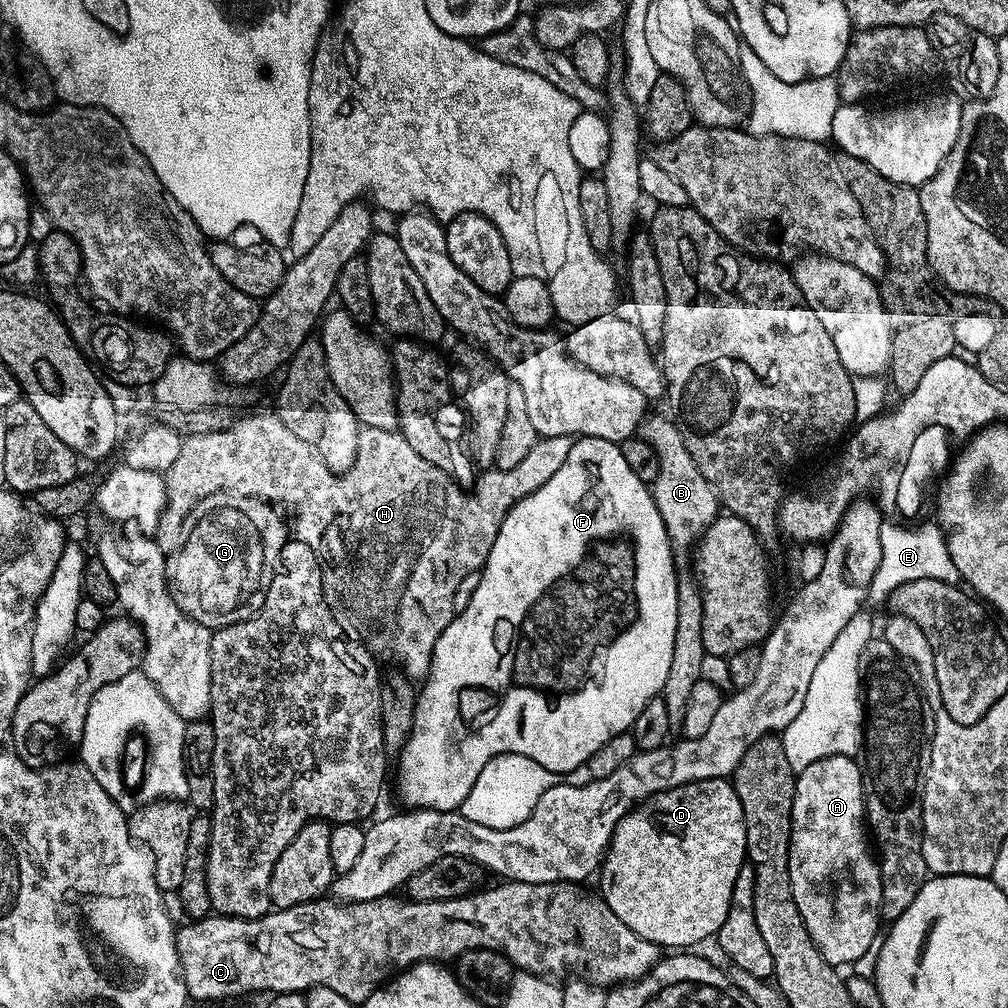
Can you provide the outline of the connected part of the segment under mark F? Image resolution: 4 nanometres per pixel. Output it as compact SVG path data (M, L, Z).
M593 436L573 439L570 455L554 473L554 478L550 478L546 486L538 486L534 494L522 498L508 511L478 579L480 581L476 586L474 584L466 603L453 616L446 630L442 630L434 646L432 665L416 697L412 733L406 746L398 753L400 765L394 768L396 792L404 803L401 805L408 810L459 810L474 782L478 782L482 766L502 754L522 754L553 774L567 774L575 768L585 767L591 755L606 745L610 738L631 729L634 718L642 714L642 706L663 693L666 674L670 674L670 658L674 658L674 630L678 630L678 586L670 542L651 487L630 470L617 441Z

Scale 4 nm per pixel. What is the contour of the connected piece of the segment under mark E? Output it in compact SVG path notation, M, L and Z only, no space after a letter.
M886 520L881 523L881 540L882 560L872 579L869 593L871 603L887 601L890 593L906 582L930 578L932 581L946 581L957 585L961 581L960 571L950 556L947 537L937 523L926 522L918 528L908 530Z

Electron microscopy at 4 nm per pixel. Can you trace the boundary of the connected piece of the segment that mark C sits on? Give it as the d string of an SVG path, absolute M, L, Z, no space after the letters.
M509 880L507 882L497 883L497 885L497 888L486 889L487 887L485 887L483 890L477 890L469 895L459 896L457 900L418 902L417 900L407 898L396 900L397 897L395 895L390 895L383 896L377 900L371 900L370 902L346 904L333 902L331 899L324 898L319 902L299 904L293 908L269 910L264 916L259 916L253 920L243 920L237 916L209 914L203 920L184 922L184 925L179 925L176 928L176 949L178 950L178 958L180 959L180 972L184 976L184 985L188 991L188 995L193 1001L232 1000L235 996L248 996L251 992L268 992L267 994L298 992L304 994L307 993L309 988L313 988L314 986L328 986L330 990L342 994L342 998L349 1000L353 1006L360 1006L363 1005L366 998L370 998L370 994L377 992L381 986L387 984L389 980L403 972L405 968L411 968L414 964L423 964L425 962L452 962L464 952L478 950L479 948L500 952L519 971L533 972L536 976L543 976L545 978L560 976L563 972L570 971L571 968L584 968L585 973L583 972L583 975L586 977L588 983L597 986L615 986L641 979L662 958L662 950L657 944L646 942L646 938L634 934L634 930L630 930L630 926L626 926L626 922L622 922L622 918L618 918L618 914L614 914L614 910L610 910L610 906L606 906L603 898L596 894L591 896L584 889L584 886L581 886L579 883L531 884L530 882Z

